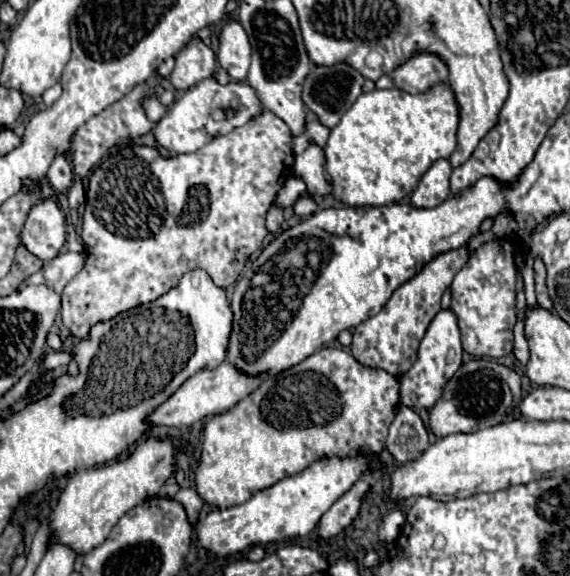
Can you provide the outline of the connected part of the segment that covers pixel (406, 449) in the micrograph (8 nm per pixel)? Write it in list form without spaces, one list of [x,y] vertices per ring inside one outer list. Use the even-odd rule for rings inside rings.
[[[401,405],[395,421],[389,427],[389,437],[387,437],[389,453],[399,465],[403,465],[407,461],[421,457],[427,447],[429,447],[429,437],[421,417],[413,409]]]

